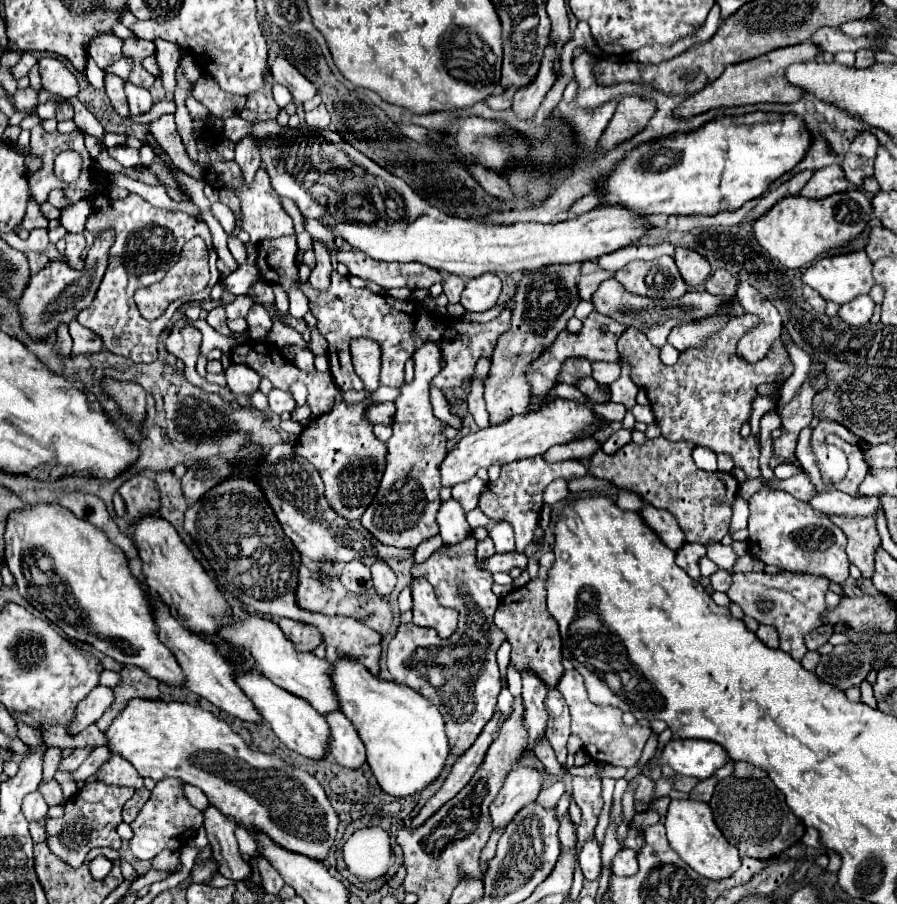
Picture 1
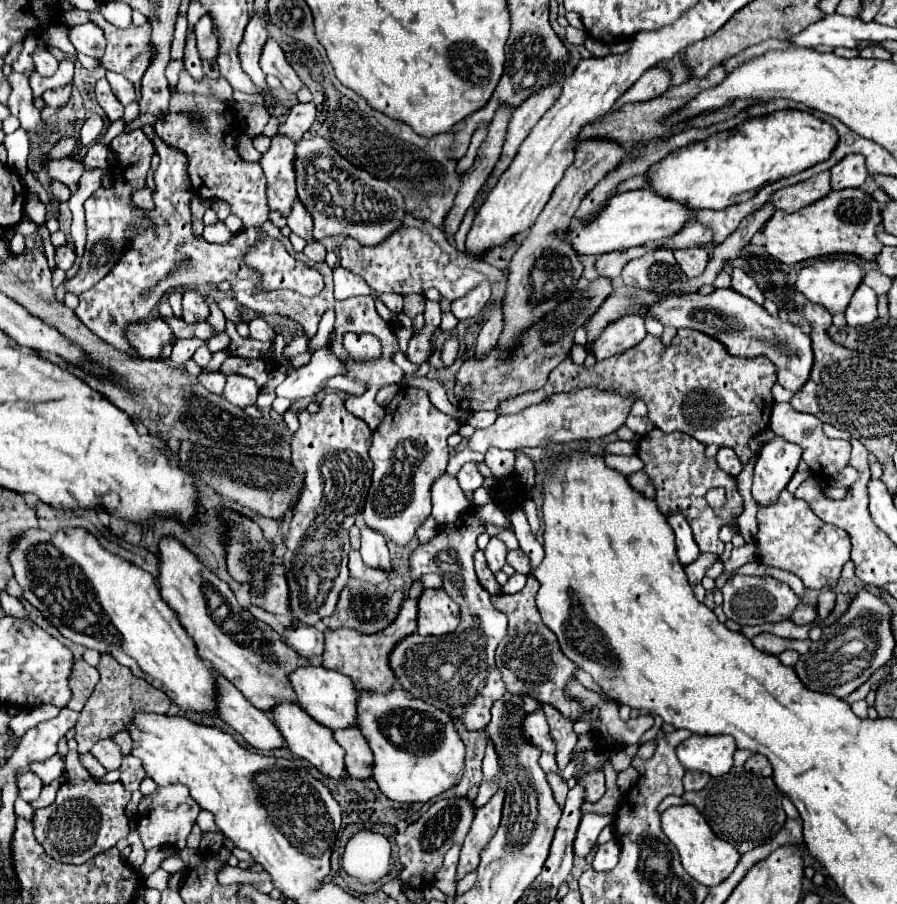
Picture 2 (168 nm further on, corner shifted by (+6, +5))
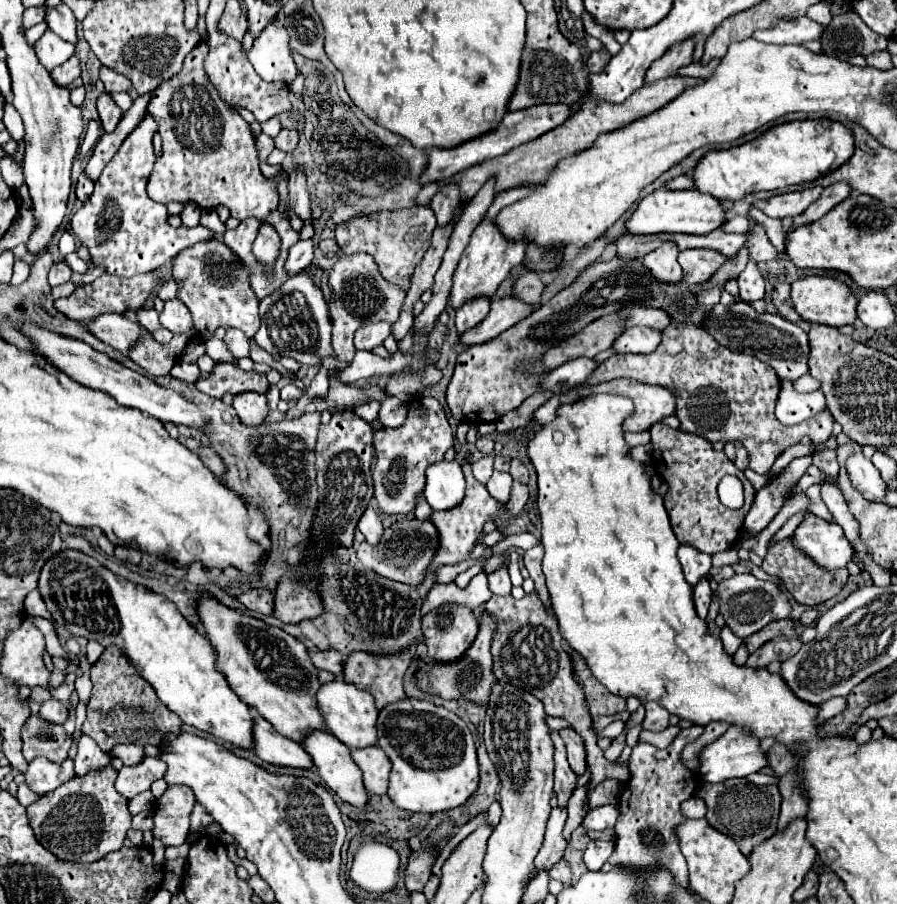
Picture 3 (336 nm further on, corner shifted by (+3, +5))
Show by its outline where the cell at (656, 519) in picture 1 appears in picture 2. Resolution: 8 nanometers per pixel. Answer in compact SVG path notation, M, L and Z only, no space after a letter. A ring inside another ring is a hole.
M670 515L668 523L670 523L670 527L674 529L674 535L676 535L676 547L678 547L680 563L682 565L694 563L694 559L698 559L698 555L700 555L700 549L692 539L690 525L686 523L686 519L682 515Z

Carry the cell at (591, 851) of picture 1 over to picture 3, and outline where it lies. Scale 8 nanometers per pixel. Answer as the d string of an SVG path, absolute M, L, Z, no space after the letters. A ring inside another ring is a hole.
M603 805L599 809L591 809L585 819L583 819L583 829L585 831L603 831L615 825L619 817L619 811L615 805Z

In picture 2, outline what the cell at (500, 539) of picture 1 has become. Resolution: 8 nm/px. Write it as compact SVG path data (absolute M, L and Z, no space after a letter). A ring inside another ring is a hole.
M492 537L488 547L486 547L486 561L488 561L488 567L492 573L498 573L504 565L506 565L506 545L498 539L498 537Z

